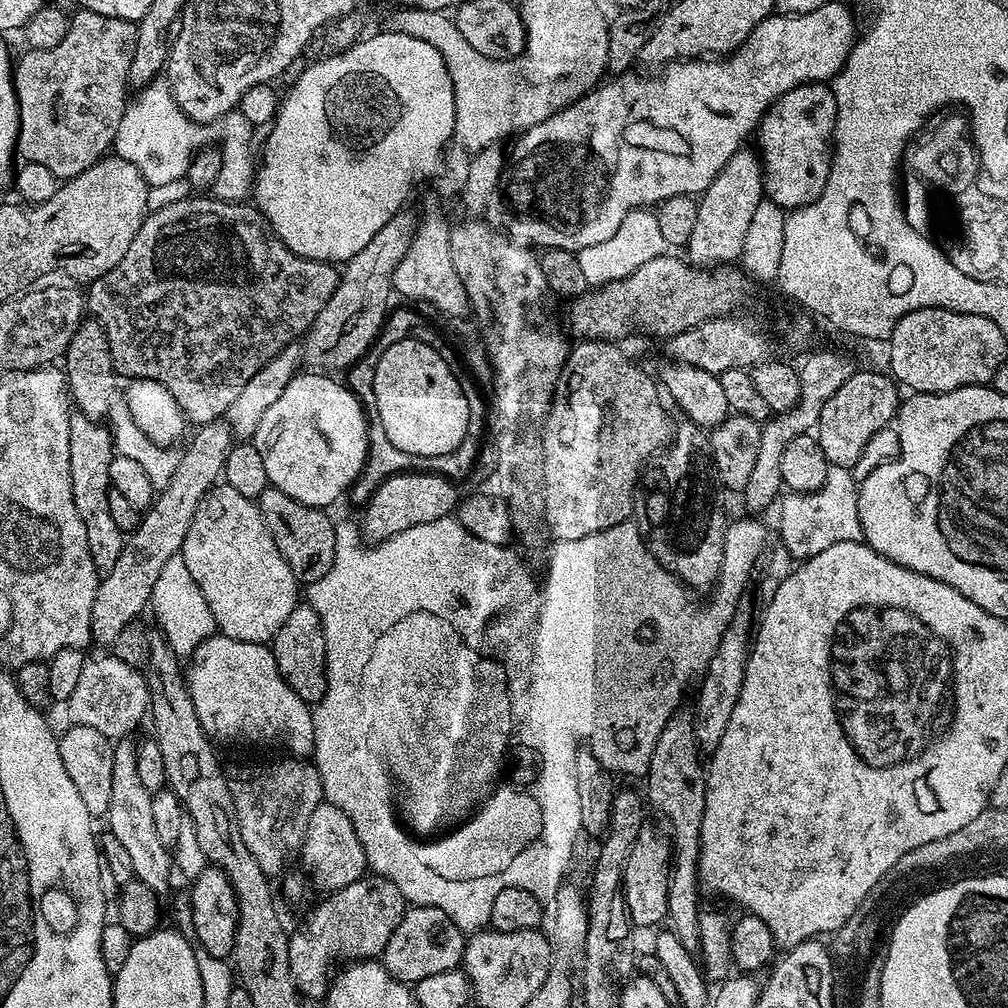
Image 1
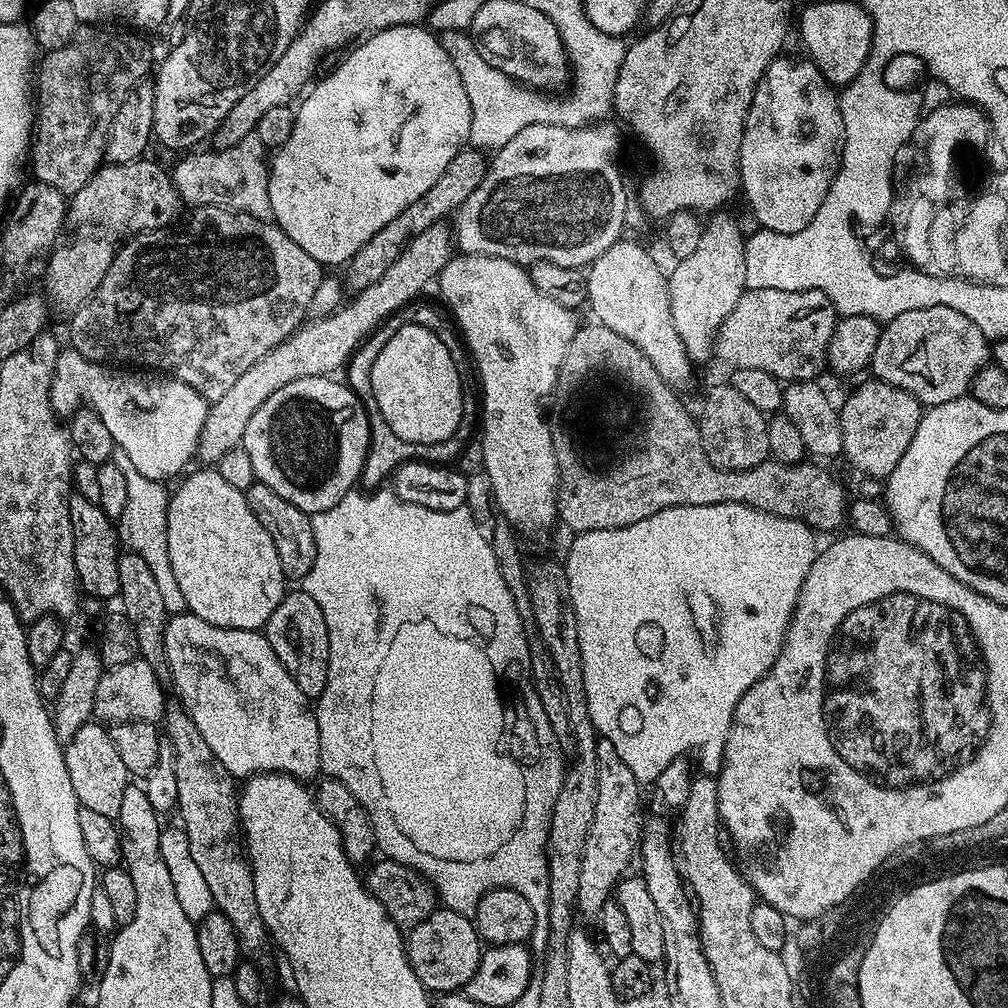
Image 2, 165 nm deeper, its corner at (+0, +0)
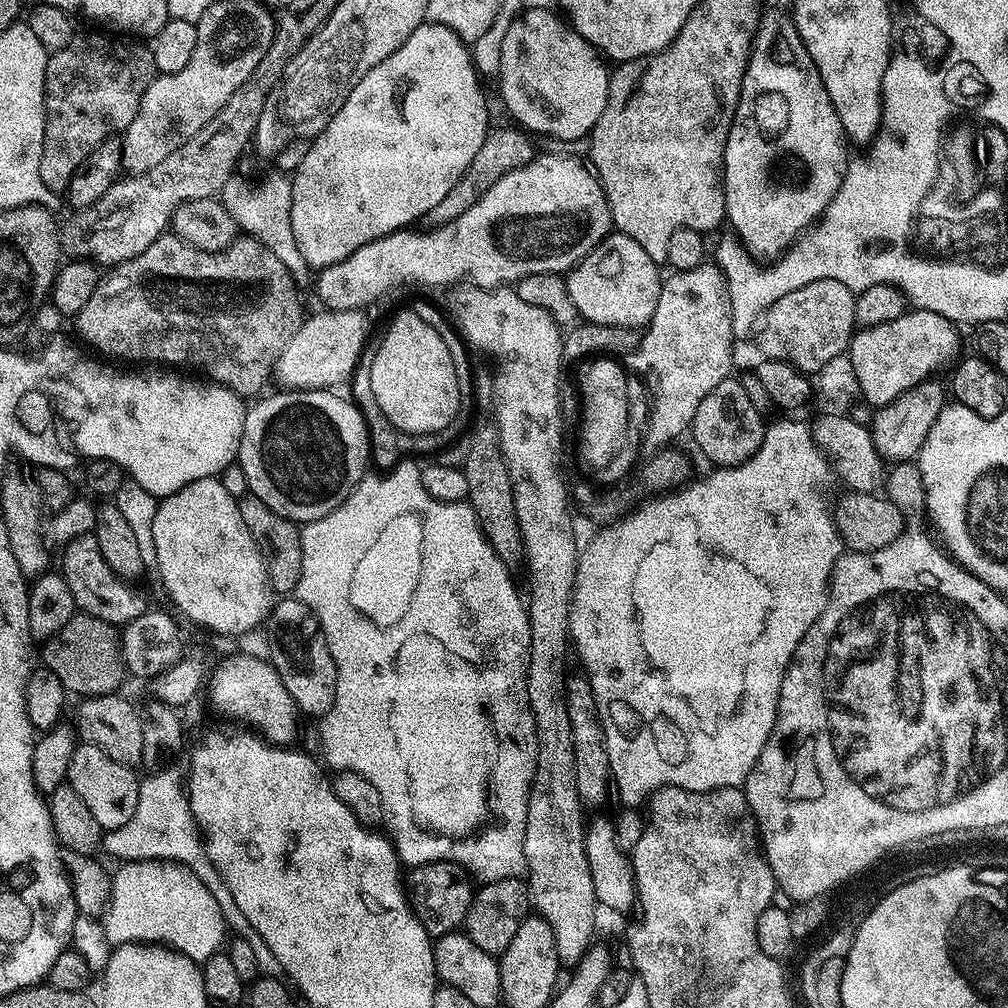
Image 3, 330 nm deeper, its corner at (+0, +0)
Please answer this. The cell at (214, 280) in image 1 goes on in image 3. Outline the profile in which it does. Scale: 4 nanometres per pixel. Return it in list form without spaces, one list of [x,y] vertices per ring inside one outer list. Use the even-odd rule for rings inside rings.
[[[173,234],[159,236],[142,254],[138,254],[134,259],[127,260],[121,264],[115,265],[111,269],[109,276],[105,275],[97,284],[94,294],[90,294],[90,299],[86,301],[86,306],[74,318],[74,324],[80,331],[80,336],[85,340],[83,343],[89,349],[97,348],[101,352],[99,355],[113,356],[116,360],[153,360],[156,364],[173,364],[173,369],[184,370],[180,368],[193,368],[196,372],[201,372],[201,377],[207,378],[211,383],[220,384],[223,388],[228,388],[241,398],[255,397],[257,394],[265,391],[264,383],[267,382],[268,376],[273,375],[274,364],[279,351],[284,347],[284,343],[300,329],[302,321],[305,319],[306,311],[300,305],[300,292],[296,289],[298,284],[297,277],[292,275],[290,269],[270,254],[262,242],[252,239],[251,236],[244,234],[232,241],[232,244],[222,249],[220,252],[200,252],[196,248],[185,244],[179,237]]]

